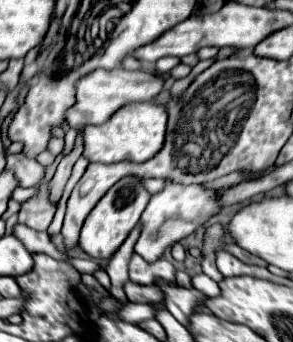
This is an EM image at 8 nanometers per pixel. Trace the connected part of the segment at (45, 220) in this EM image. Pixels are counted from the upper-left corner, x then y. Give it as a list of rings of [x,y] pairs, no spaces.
[[[42,182],[38,186],[38,190],[40,190],[40,194],[36,198],[22,204],[18,220],[20,220],[20,224],[24,224],[28,228],[44,232],[44,230],[48,230],[48,226],[54,218],[56,206],[48,200],[48,182]]]

